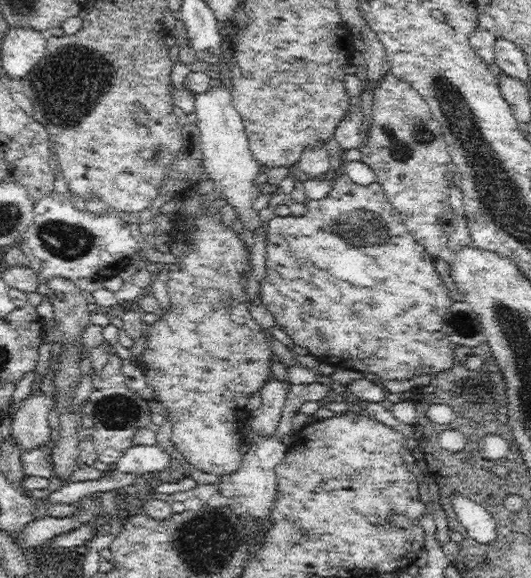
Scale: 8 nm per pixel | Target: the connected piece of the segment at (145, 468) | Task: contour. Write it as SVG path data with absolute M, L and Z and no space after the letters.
M153 445L128 446L112 466L117 472L136 473L137 475L153 473L167 469L171 456Z

